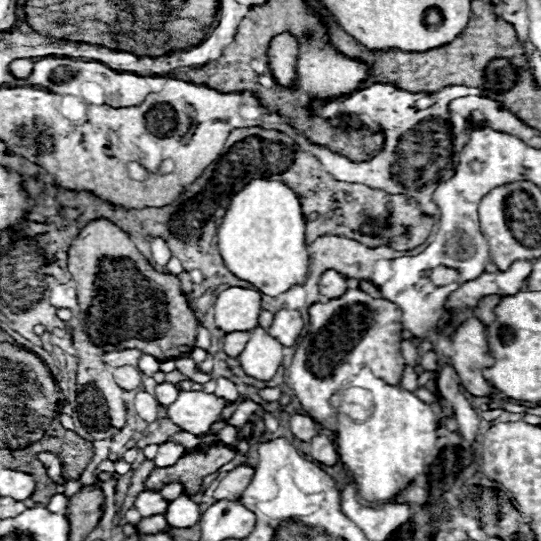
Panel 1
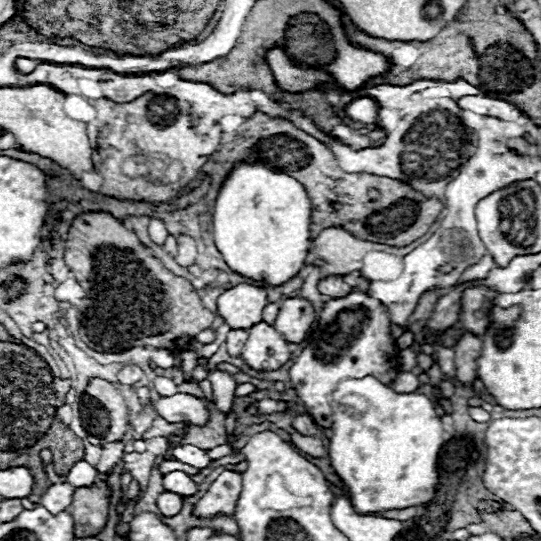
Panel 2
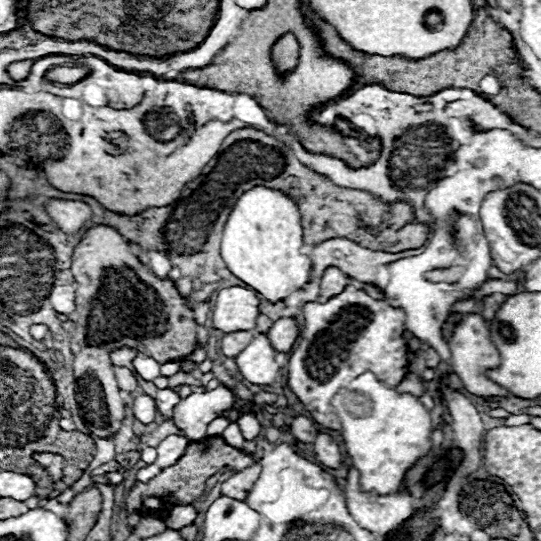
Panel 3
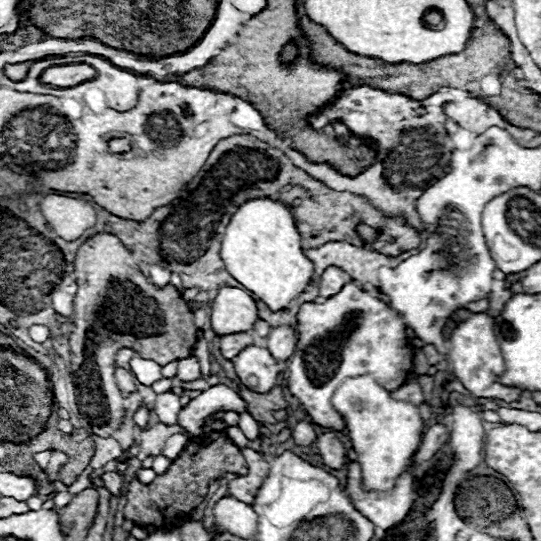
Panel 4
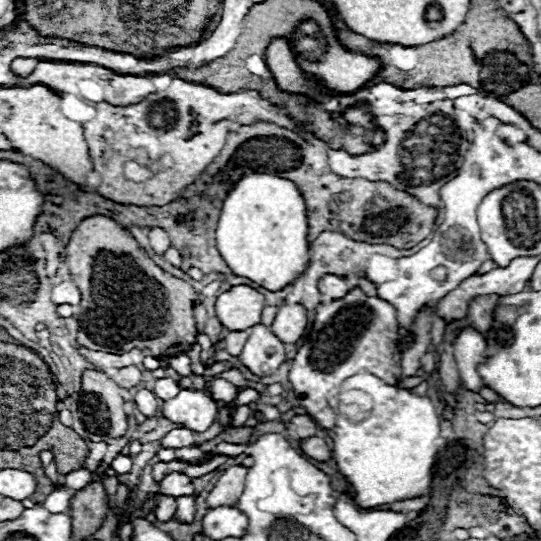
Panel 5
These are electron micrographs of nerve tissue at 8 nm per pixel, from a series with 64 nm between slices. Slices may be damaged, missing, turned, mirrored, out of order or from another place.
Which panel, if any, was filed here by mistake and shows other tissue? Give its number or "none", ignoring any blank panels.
none

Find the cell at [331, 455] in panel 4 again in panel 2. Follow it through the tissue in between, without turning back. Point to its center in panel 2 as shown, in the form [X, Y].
[313, 447]

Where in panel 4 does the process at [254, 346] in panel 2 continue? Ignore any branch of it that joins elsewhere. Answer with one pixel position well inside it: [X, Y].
[257, 369]

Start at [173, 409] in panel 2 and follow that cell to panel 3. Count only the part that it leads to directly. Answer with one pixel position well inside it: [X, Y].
[193, 415]

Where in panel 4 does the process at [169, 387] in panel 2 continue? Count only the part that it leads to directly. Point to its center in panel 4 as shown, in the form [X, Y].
[167, 406]

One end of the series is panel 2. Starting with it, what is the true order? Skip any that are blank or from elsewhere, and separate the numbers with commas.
2, 5, 1, 3, 4

